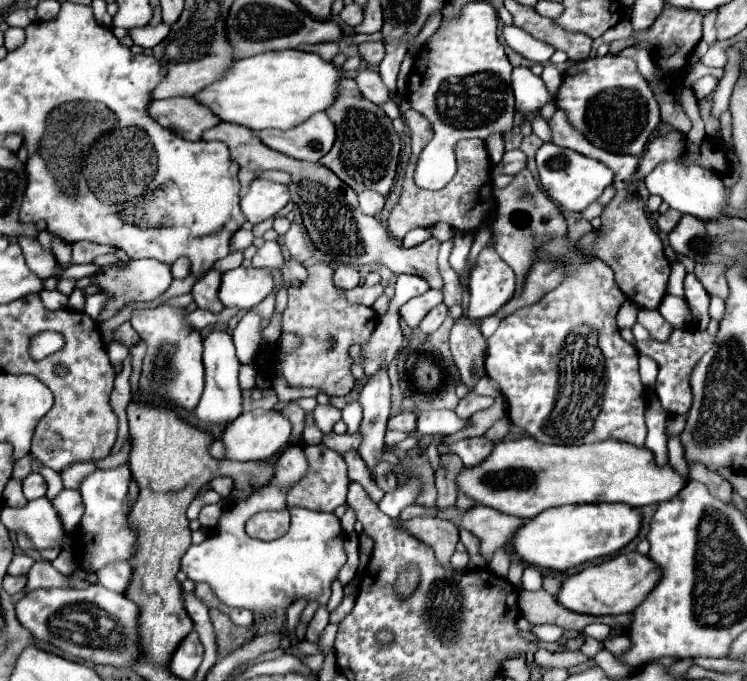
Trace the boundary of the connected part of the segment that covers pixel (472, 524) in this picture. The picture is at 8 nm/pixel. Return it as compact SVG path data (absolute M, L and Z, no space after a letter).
M410 505L408 509L402 511L404 521L418 517L418 515L436 515L440 519L452 521L458 527L466 527L480 539L482 555L486 559L490 559L498 547L506 545L514 537L514 533L526 523L526 519L498 513L496 509L486 507L486 505L478 505L470 511L466 511L464 515L460 515L456 507L446 509L446 511L436 511L436 509L424 509L420 505Z

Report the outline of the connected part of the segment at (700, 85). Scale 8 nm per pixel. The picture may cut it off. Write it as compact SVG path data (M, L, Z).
M706 75L706 77L702 77L702 79L698 79L696 83L694 83L694 95L698 97L698 99L702 99L702 97L708 97L710 93L714 93L716 91L716 87L718 87L718 77L712 77L712 75Z

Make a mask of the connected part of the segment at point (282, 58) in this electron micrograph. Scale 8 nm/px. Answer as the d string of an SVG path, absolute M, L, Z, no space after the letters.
M298 49L272 51L236 61L224 79L212 83L194 97L228 123L238 123L254 131L270 127L292 129L314 113L326 111L336 101L340 79L342 73L338 67L316 53L304 53Z

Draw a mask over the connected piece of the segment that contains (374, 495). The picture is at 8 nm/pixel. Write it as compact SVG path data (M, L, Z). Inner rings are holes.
M348 451L348 453L344 453L344 461L346 461L346 465L348 465L348 477L350 477L352 481L362 483L364 489L366 489L366 493L370 495L370 499L372 499L374 503L378 503L382 489L380 489L380 487L374 483L374 479L370 477L368 467L364 465L362 457L358 455L358 451Z

